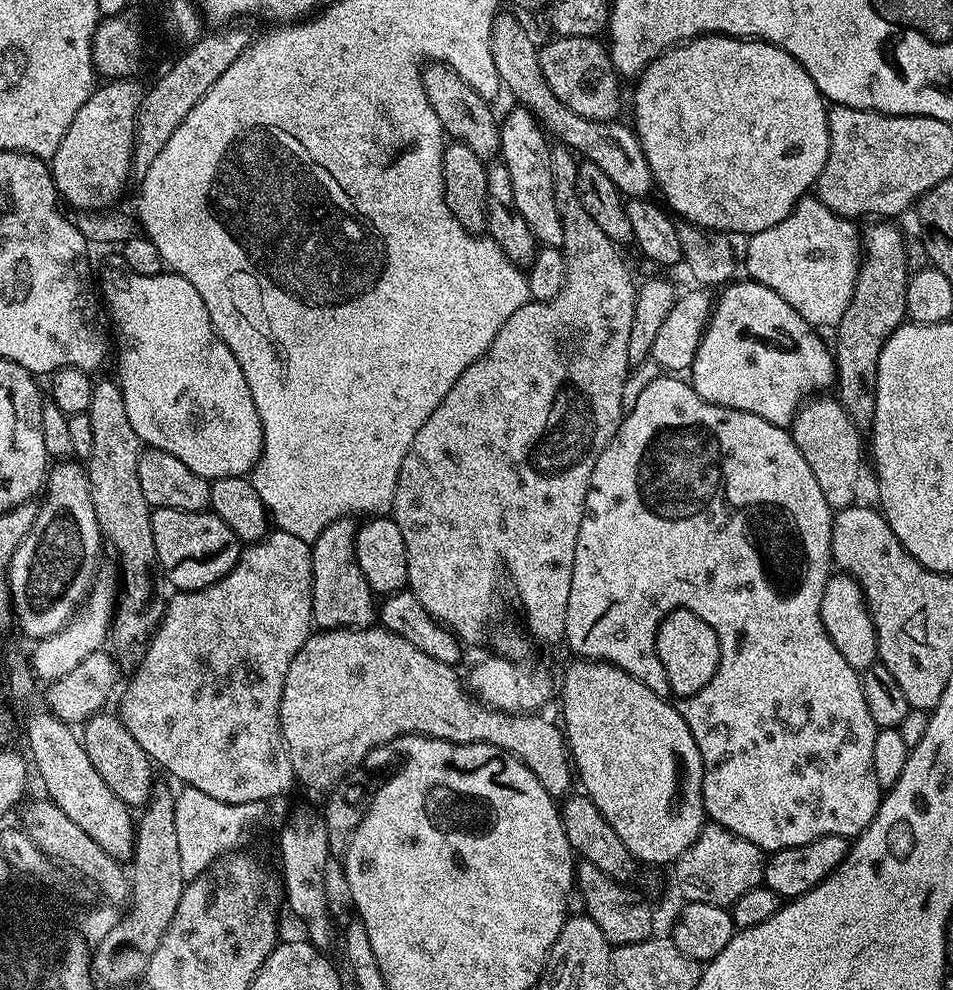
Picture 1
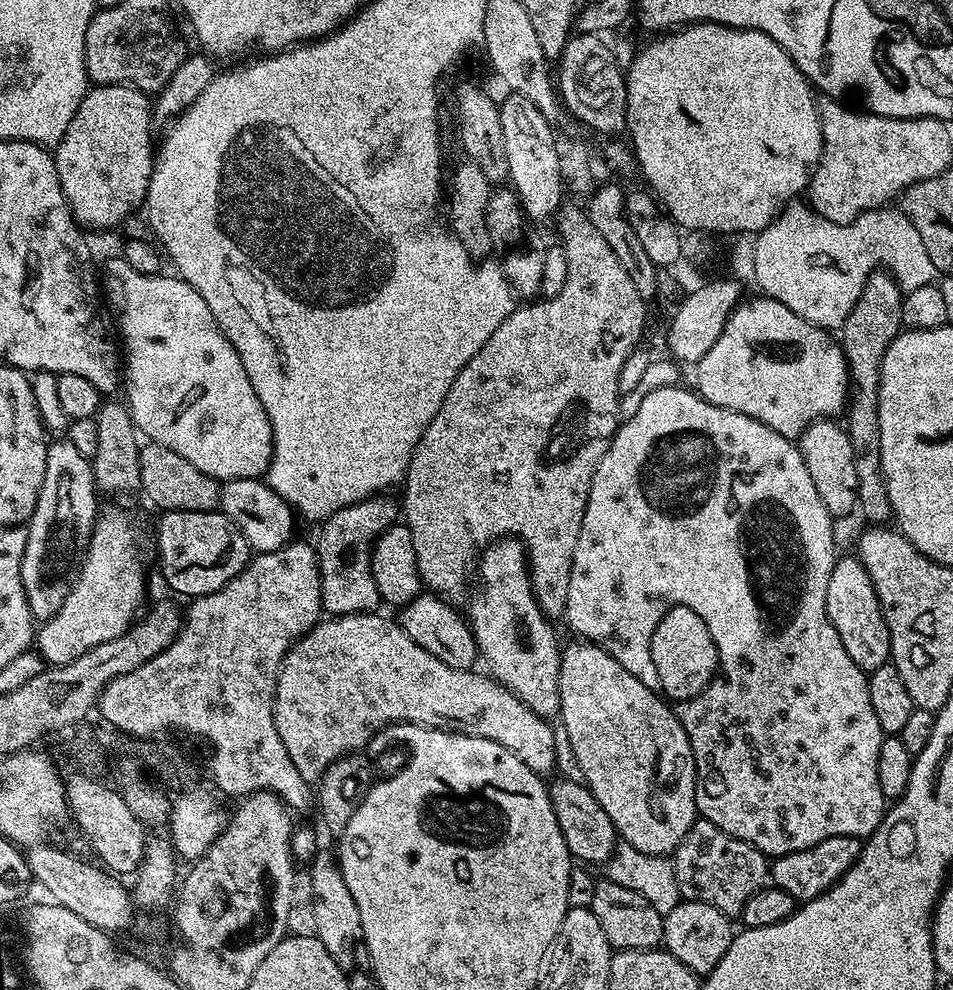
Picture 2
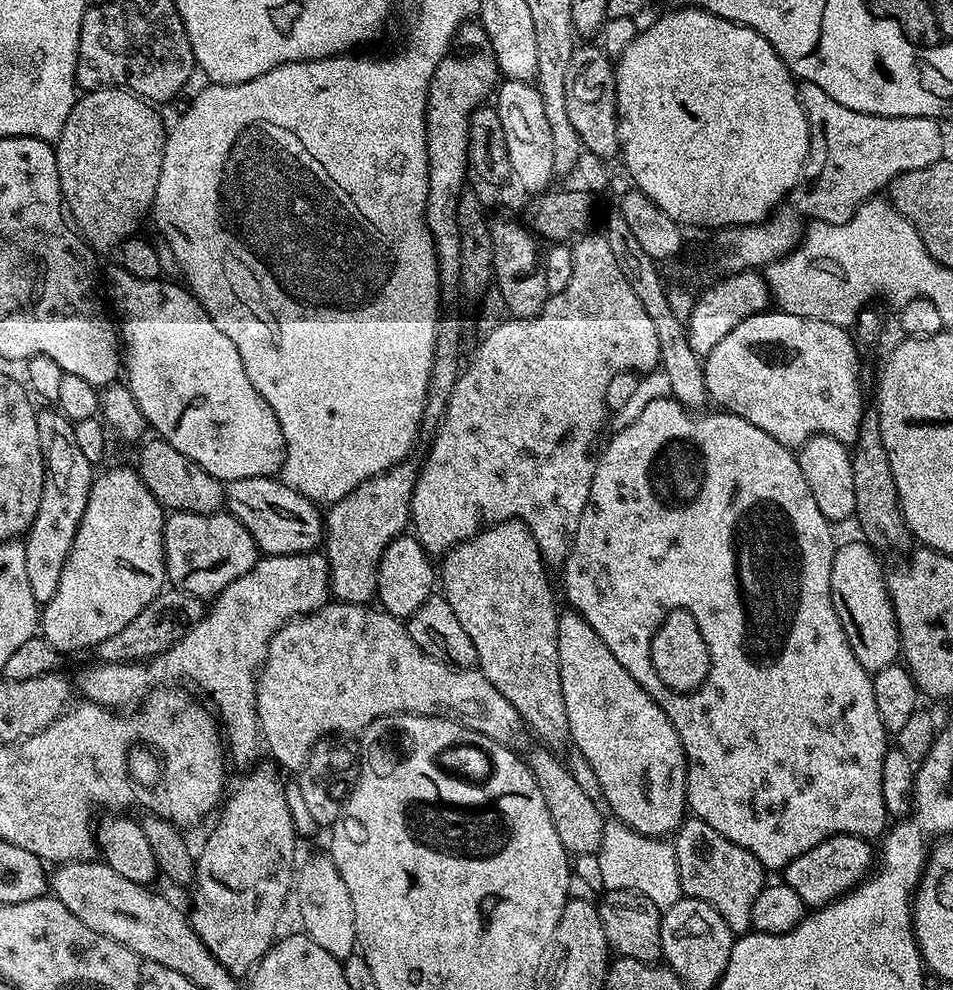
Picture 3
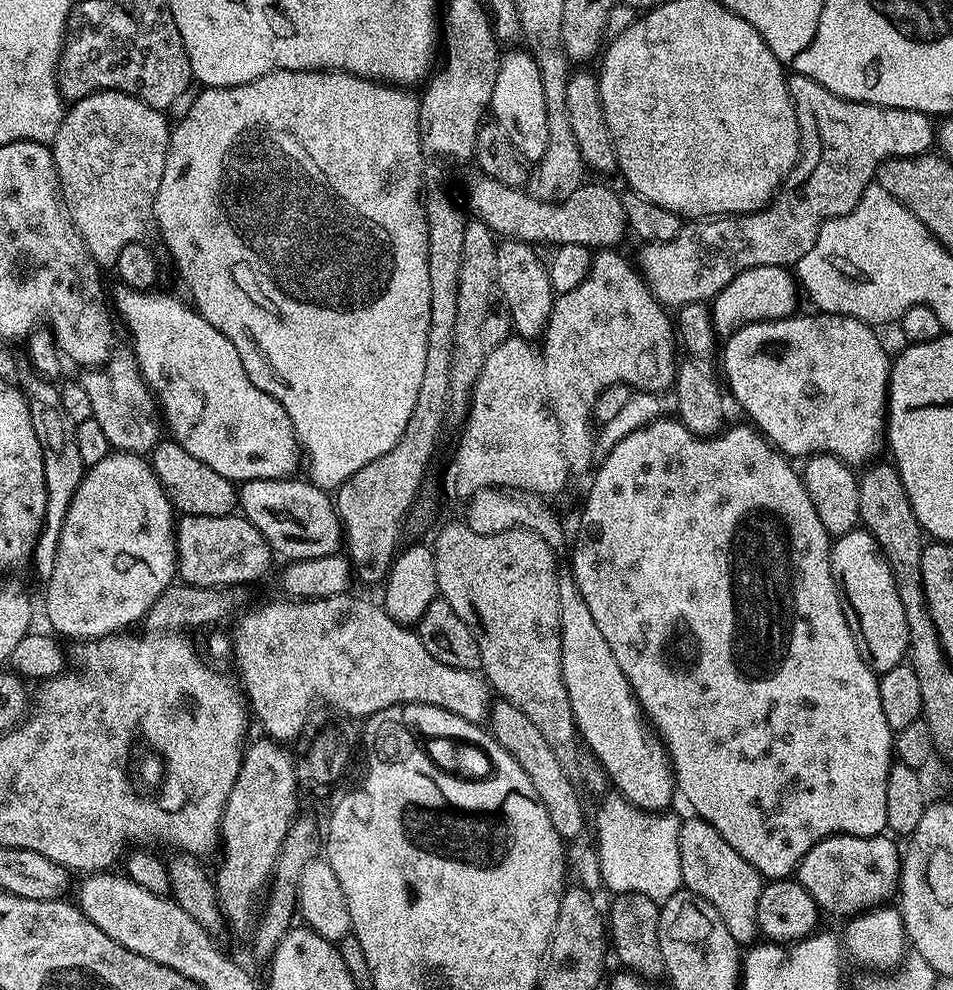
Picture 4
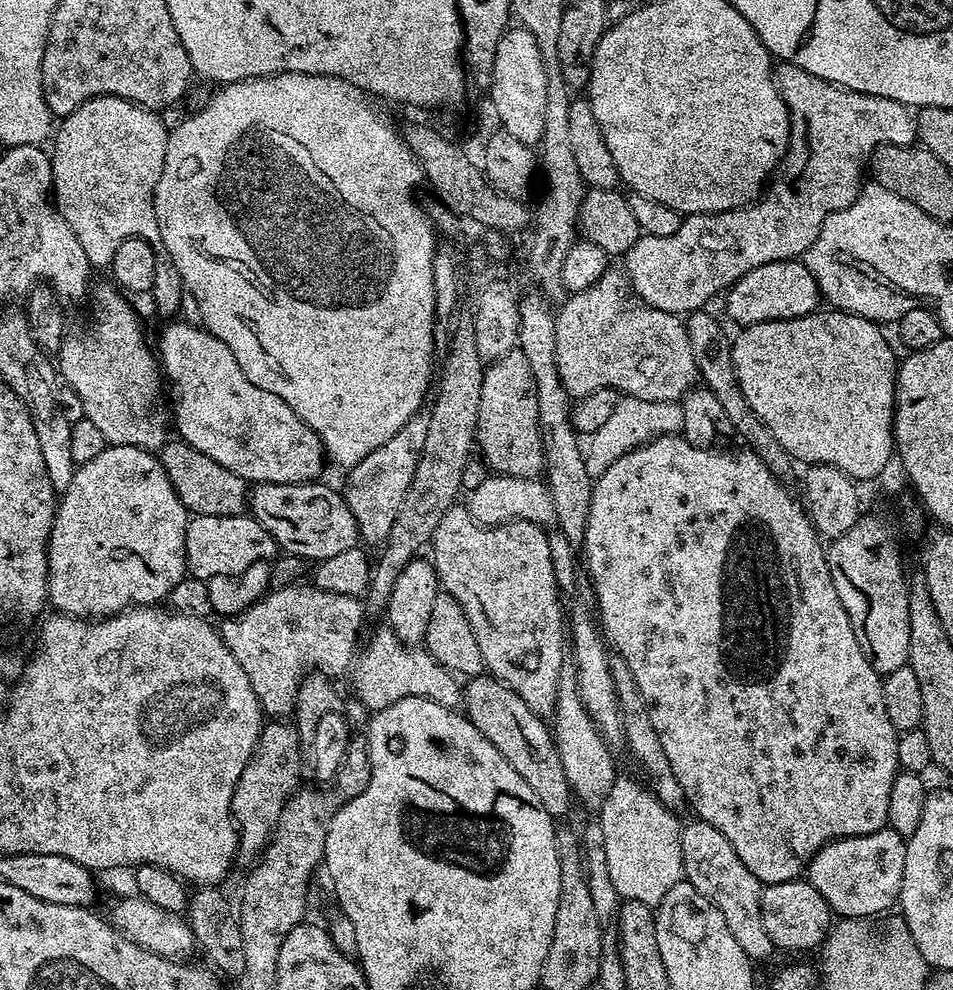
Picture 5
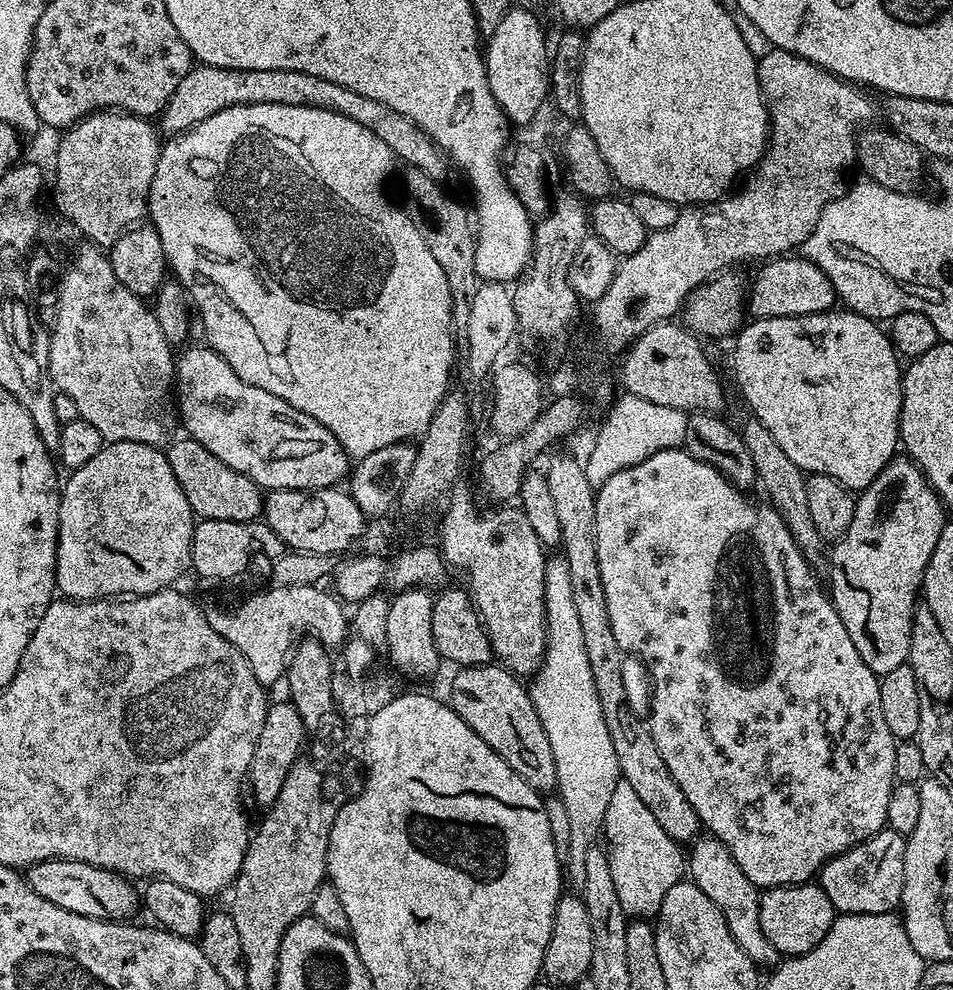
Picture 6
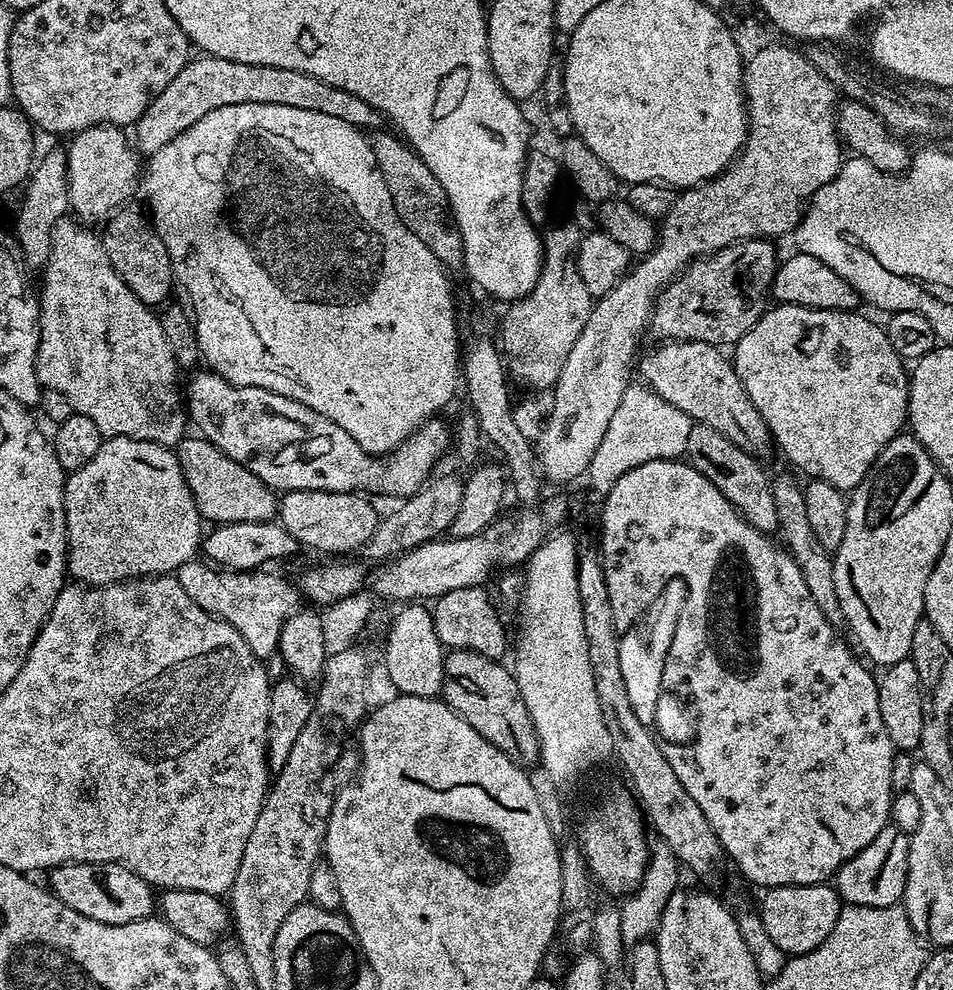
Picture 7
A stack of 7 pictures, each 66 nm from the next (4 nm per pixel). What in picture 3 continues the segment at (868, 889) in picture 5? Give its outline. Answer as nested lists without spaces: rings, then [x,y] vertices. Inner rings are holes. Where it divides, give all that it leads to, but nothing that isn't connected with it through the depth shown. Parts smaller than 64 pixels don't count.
[[[831,836],[818,846],[806,850],[806,854],[794,858],[794,862],[783,869],[783,883],[788,884],[809,909],[823,908],[839,896],[851,892],[873,871],[874,848],[868,844],[871,843],[863,836]]]

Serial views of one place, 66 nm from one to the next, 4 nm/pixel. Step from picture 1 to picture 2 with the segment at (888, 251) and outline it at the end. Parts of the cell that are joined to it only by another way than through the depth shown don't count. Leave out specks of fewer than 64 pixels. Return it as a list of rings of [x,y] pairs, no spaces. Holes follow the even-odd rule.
[[[886,270],[872,272],[870,278],[866,278],[866,286],[862,286],[862,294],[858,294],[858,302],[854,302],[854,310],[850,310],[846,322],[838,329],[838,343],[844,351],[848,367],[846,427],[850,446],[854,446],[854,470],[858,474],[856,502],[859,515],[864,515],[868,519],[867,523],[872,526],[880,526],[892,520],[892,507],[890,498],[886,494],[886,482],[882,474],[878,394],[882,358],[890,342],[894,342],[894,338],[902,331],[900,319],[903,301],[904,293],[891,274]]]

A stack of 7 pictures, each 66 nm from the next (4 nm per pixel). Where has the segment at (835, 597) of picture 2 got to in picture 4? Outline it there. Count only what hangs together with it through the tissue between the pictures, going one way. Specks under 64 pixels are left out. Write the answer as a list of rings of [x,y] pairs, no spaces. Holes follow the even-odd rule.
[[[853,530],[844,536],[835,537],[832,546],[832,577],[840,592],[850,634],[854,634],[858,654],[862,654],[862,662],[866,662],[866,666],[870,666],[877,674],[905,663],[906,653],[909,651],[906,610],[902,606],[902,598],[898,598],[898,586],[892,568],[878,542],[869,532]]]

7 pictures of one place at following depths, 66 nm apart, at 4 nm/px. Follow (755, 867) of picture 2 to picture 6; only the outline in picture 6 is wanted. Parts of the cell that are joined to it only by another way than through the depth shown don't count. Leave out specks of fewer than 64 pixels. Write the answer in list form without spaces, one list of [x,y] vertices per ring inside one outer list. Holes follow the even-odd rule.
[[[701,835],[691,848],[686,860],[686,872],[692,883],[700,887],[702,894],[706,894],[706,898],[710,898],[714,906],[718,906],[722,918],[726,918],[726,926],[730,926],[730,934],[734,934],[734,942],[742,946],[742,950],[755,962],[757,969],[775,969],[781,963],[782,957],[774,942],[766,938],[762,921],[758,918],[761,889],[757,888],[754,882],[750,882],[746,874],[742,874],[742,866],[734,862],[728,847],[715,836]]]

